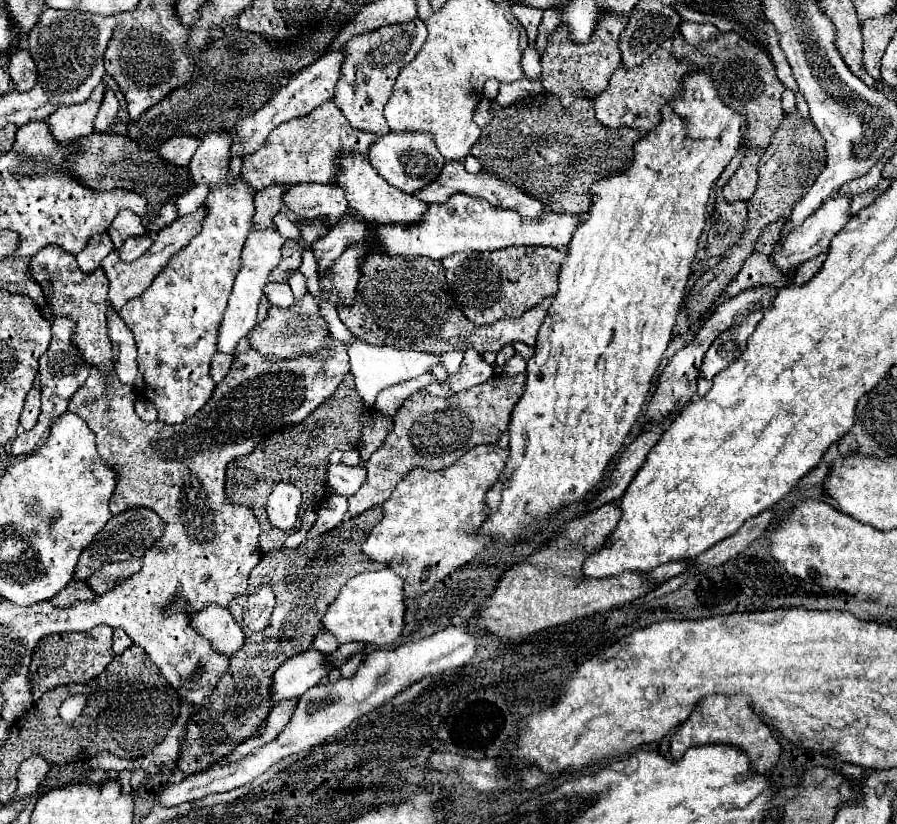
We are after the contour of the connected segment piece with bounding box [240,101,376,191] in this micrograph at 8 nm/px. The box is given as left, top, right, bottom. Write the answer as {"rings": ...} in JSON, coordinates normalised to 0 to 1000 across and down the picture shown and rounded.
{"rings":[[[363,123],[341,142],[310,152],[285,186],[270,193],[268,208],[285,232],[297,225],[305,225],[305,220],[314,220],[314,225],[370,222],[379,205],[379,188],[399,186],[410,193],[410,183],[417,171],[419,164],[395,157],[379,132],[370,123]]]}

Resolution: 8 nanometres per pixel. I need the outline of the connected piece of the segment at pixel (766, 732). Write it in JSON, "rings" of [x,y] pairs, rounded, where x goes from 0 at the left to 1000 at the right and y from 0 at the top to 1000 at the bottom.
{"rings":[[[789,843],[787,848],[783,848],[776,860],[771,863],[771,868],[749,890],[749,899],[747,899],[747,916],[751,924],[756,924],[765,909],[776,907],[776,904],[789,904],[789,902],[805,902],[805,904],[816,904],[823,907],[825,911],[829,911],[836,924],[843,924],[843,938],[854,941],[856,936],[861,936],[870,921],[872,907],[870,902],[863,897],[861,885],[849,875],[849,870],[836,858],[836,846],[834,843]]]}

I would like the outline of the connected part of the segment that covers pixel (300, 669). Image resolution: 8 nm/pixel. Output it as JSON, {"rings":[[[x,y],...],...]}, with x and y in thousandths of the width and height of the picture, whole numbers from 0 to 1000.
{"rings":[[[343,788],[341,792],[323,797],[308,817],[303,826],[303,848],[305,853],[321,846],[337,843],[343,834],[355,831],[368,819],[372,807],[366,802],[366,795]]]}

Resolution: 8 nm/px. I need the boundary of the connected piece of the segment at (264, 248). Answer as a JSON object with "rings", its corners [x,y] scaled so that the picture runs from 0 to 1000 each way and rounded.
{"rings":[[[285,275],[279,278],[274,297],[270,302],[270,322],[263,334],[259,358],[254,363],[254,373],[250,377],[250,387],[245,392],[243,404],[243,426],[247,428],[261,428],[261,421],[270,409],[274,409],[285,397],[285,375],[292,360],[292,348],[299,343],[301,329],[312,319],[312,300],[317,297],[317,290],[308,280],[290,280]]]}

